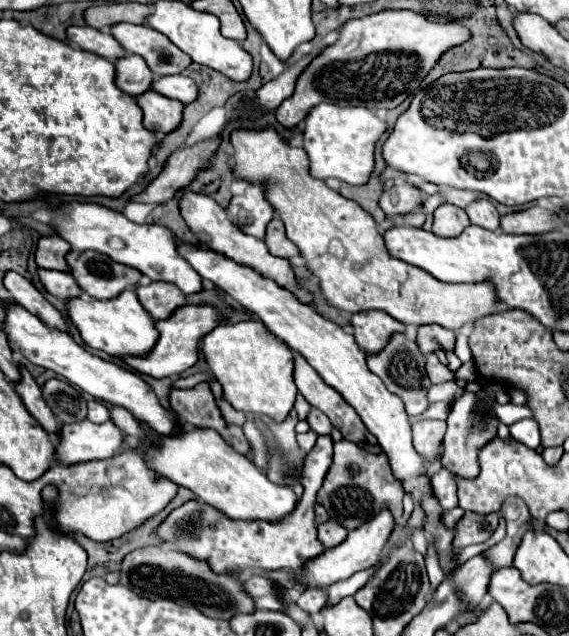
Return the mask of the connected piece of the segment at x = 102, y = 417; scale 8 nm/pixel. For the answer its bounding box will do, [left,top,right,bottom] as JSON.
[87,400,109,422]

